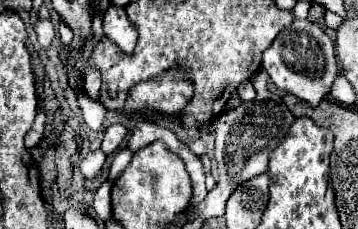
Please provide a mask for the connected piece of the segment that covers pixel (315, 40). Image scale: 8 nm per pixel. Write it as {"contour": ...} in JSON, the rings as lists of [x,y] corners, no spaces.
{"contour":[[[294,18],[290,28],[284,28],[276,36],[272,46],[268,50],[264,50],[262,68],[268,72],[268,76],[280,90],[286,90],[286,92],[298,96],[300,100],[308,102],[310,106],[318,106],[330,94],[330,88],[332,88],[336,76],[342,72],[340,64],[336,60],[334,44],[332,44],[330,36],[318,24],[314,24],[306,18],[304,20]]]}

